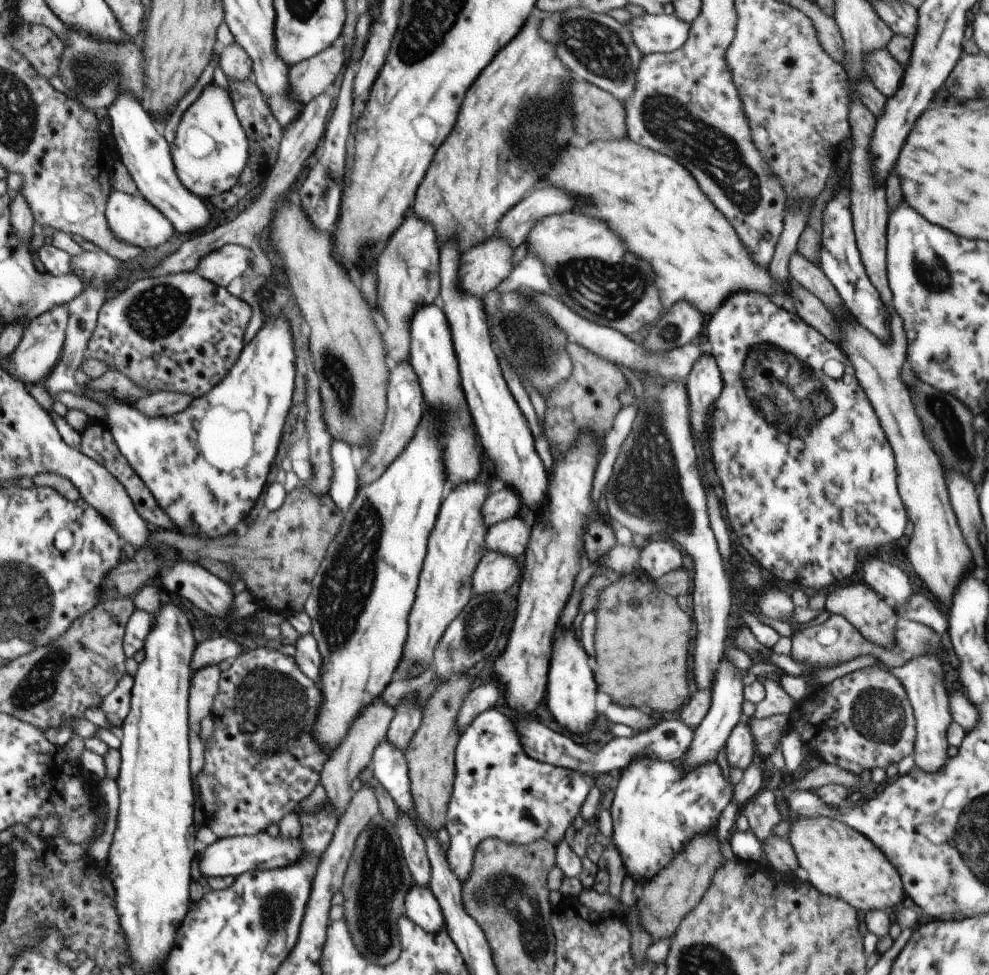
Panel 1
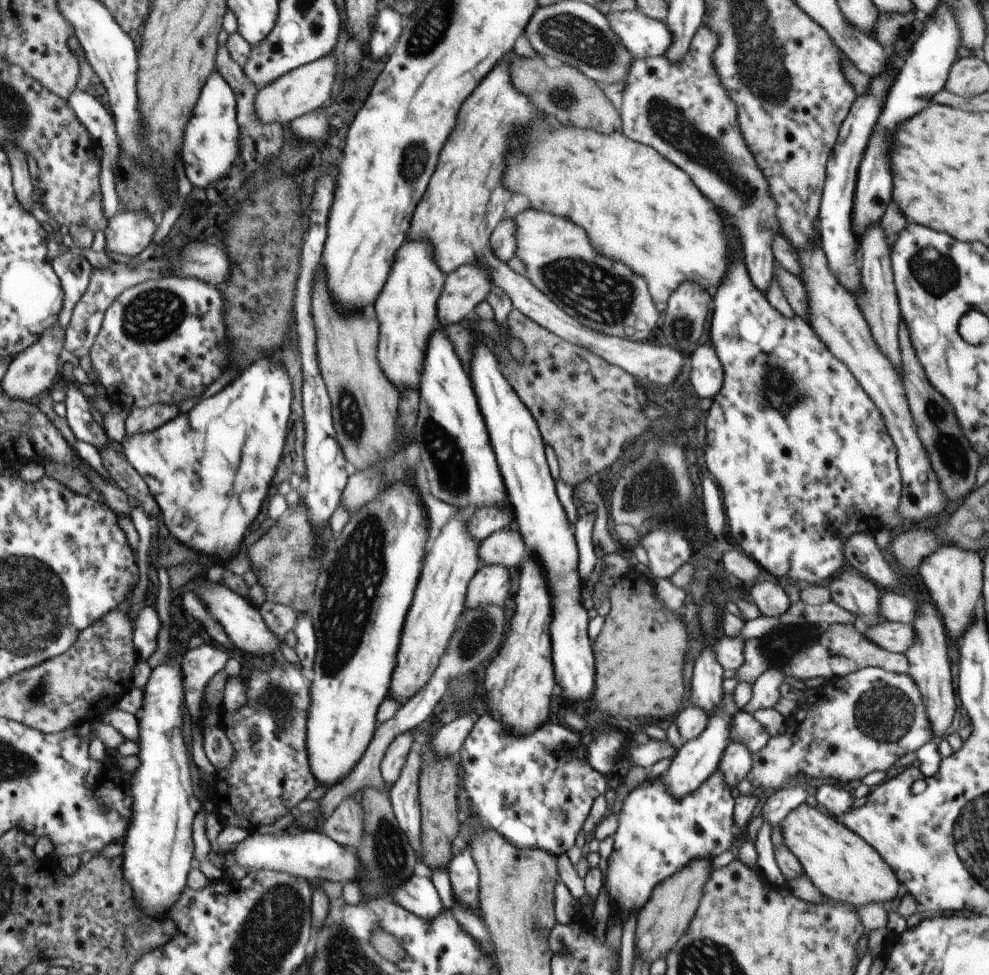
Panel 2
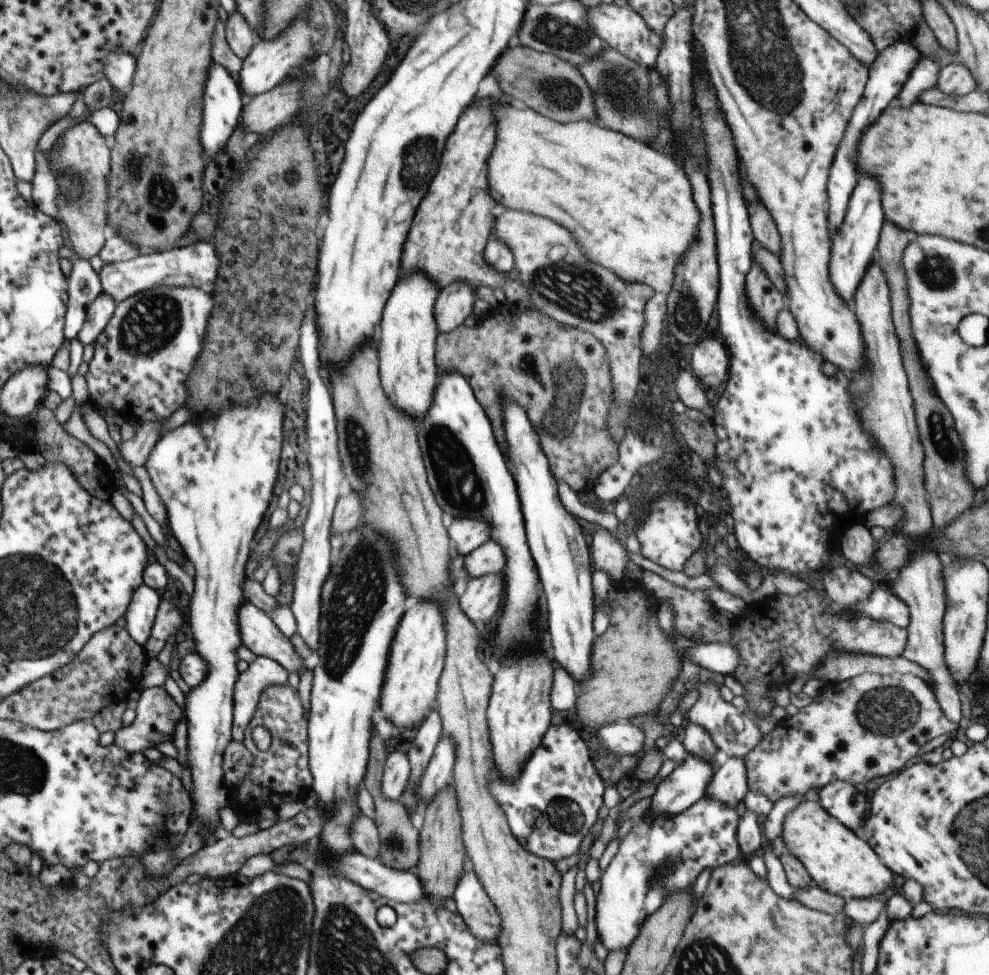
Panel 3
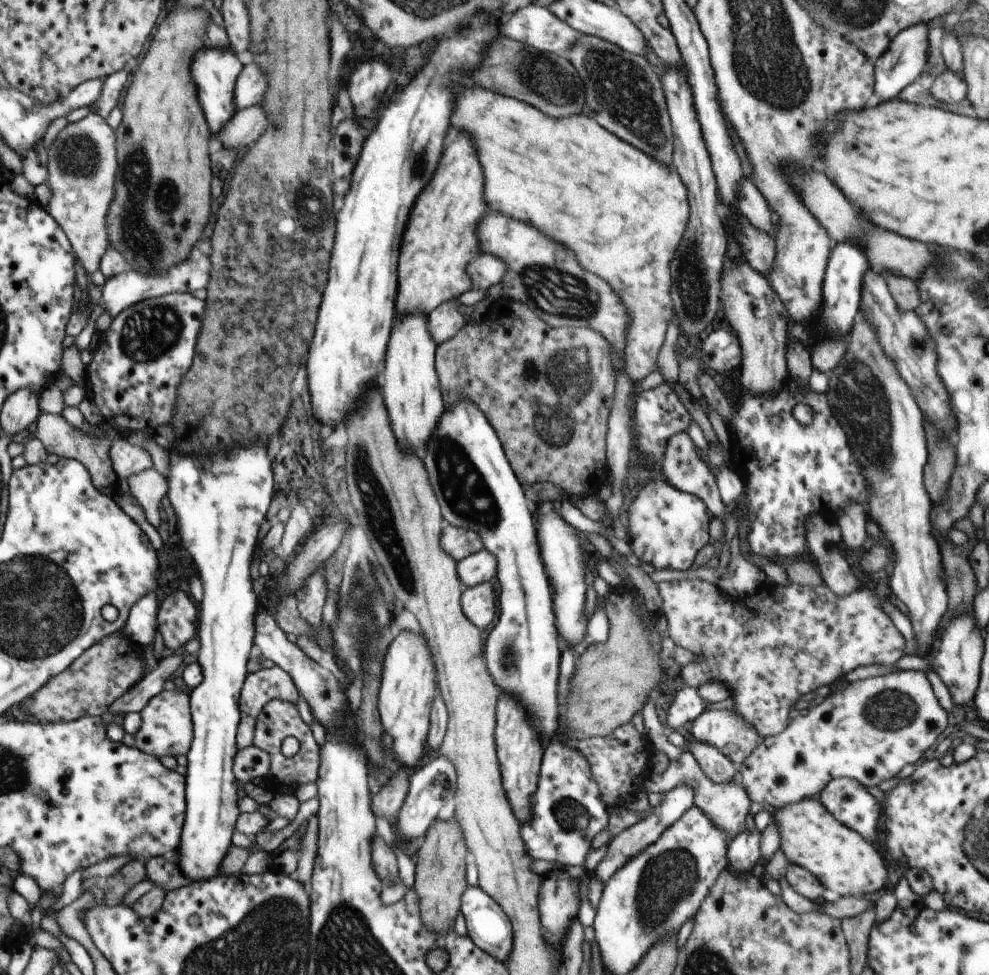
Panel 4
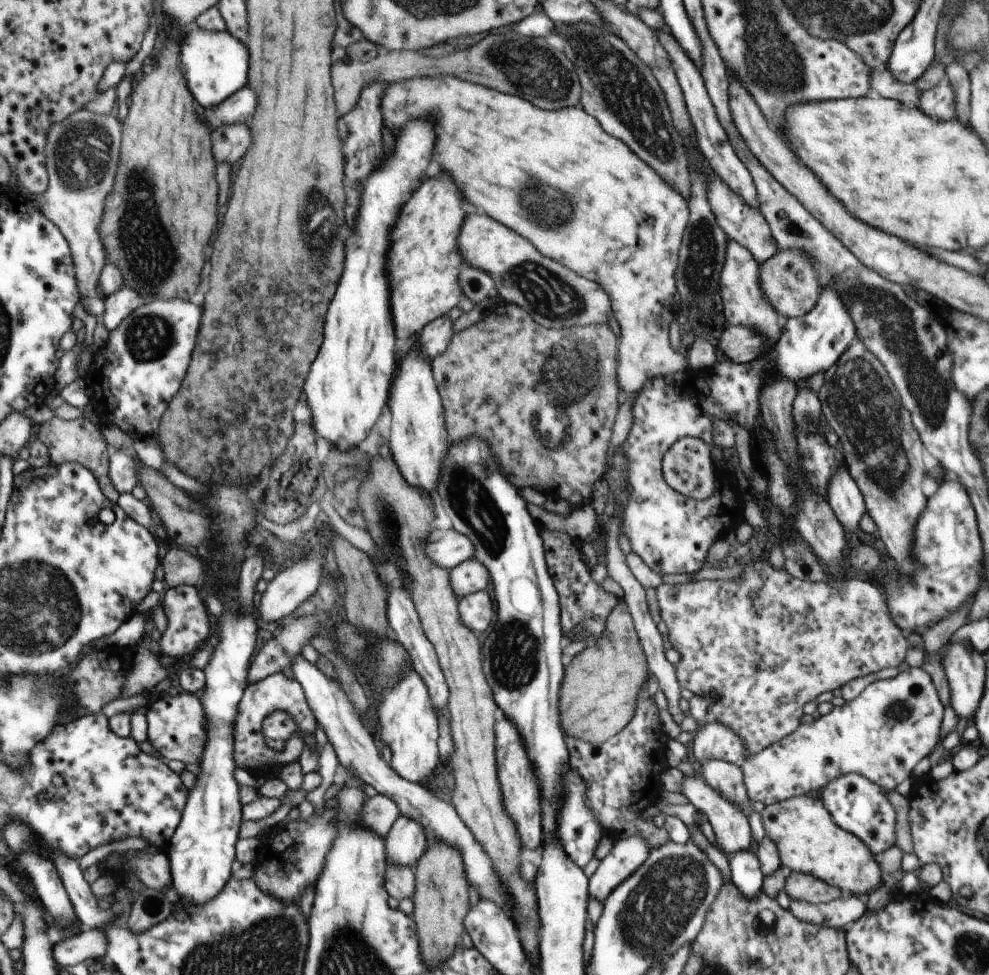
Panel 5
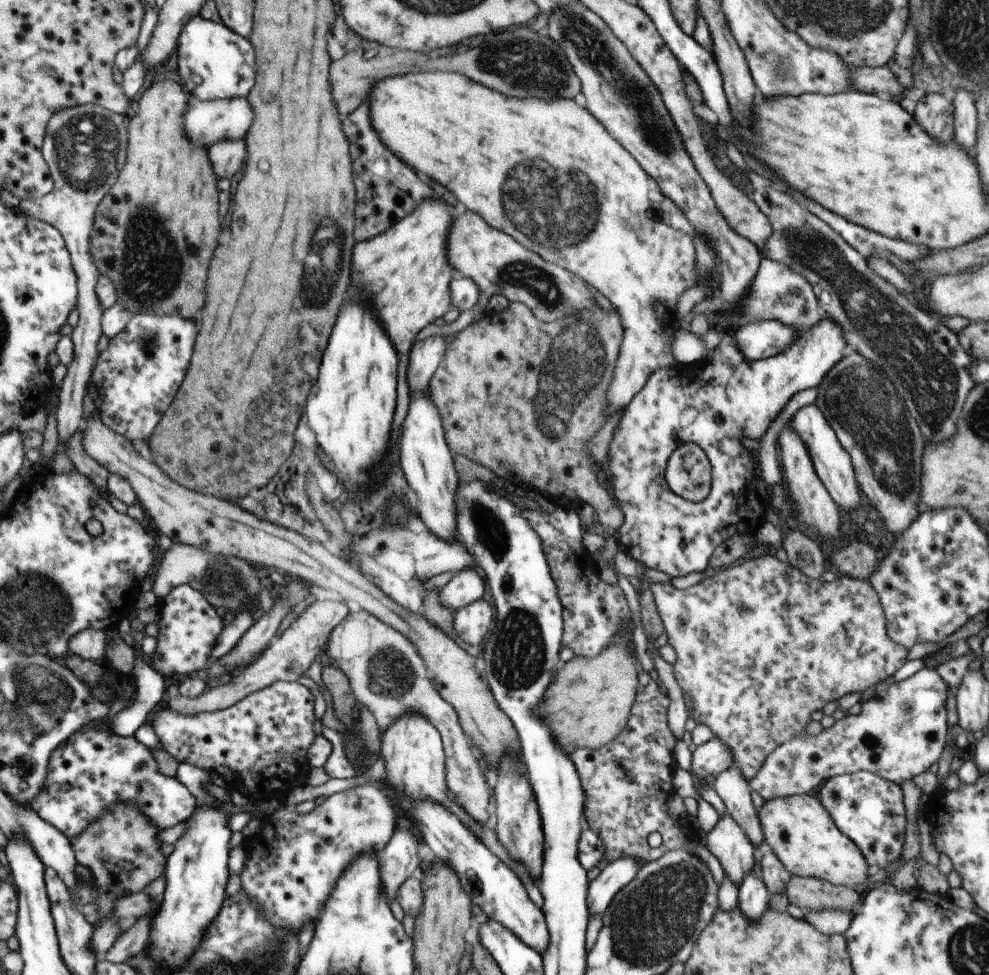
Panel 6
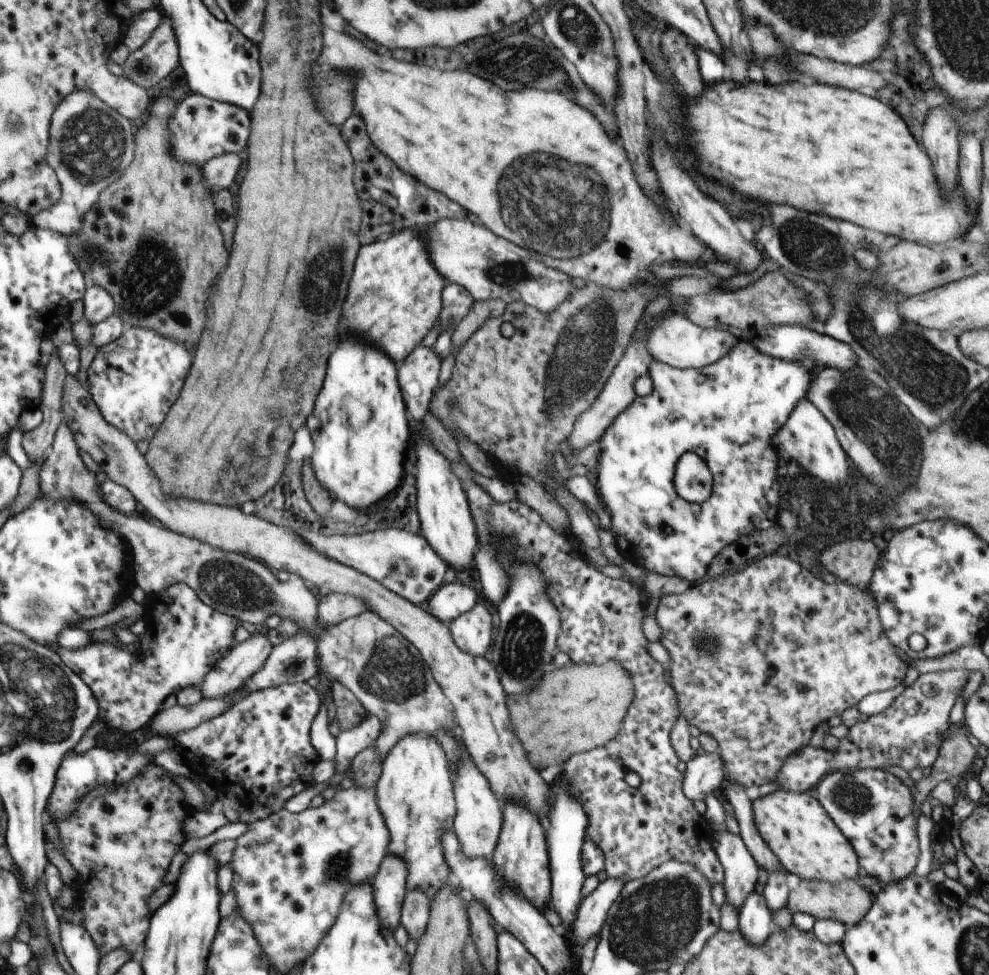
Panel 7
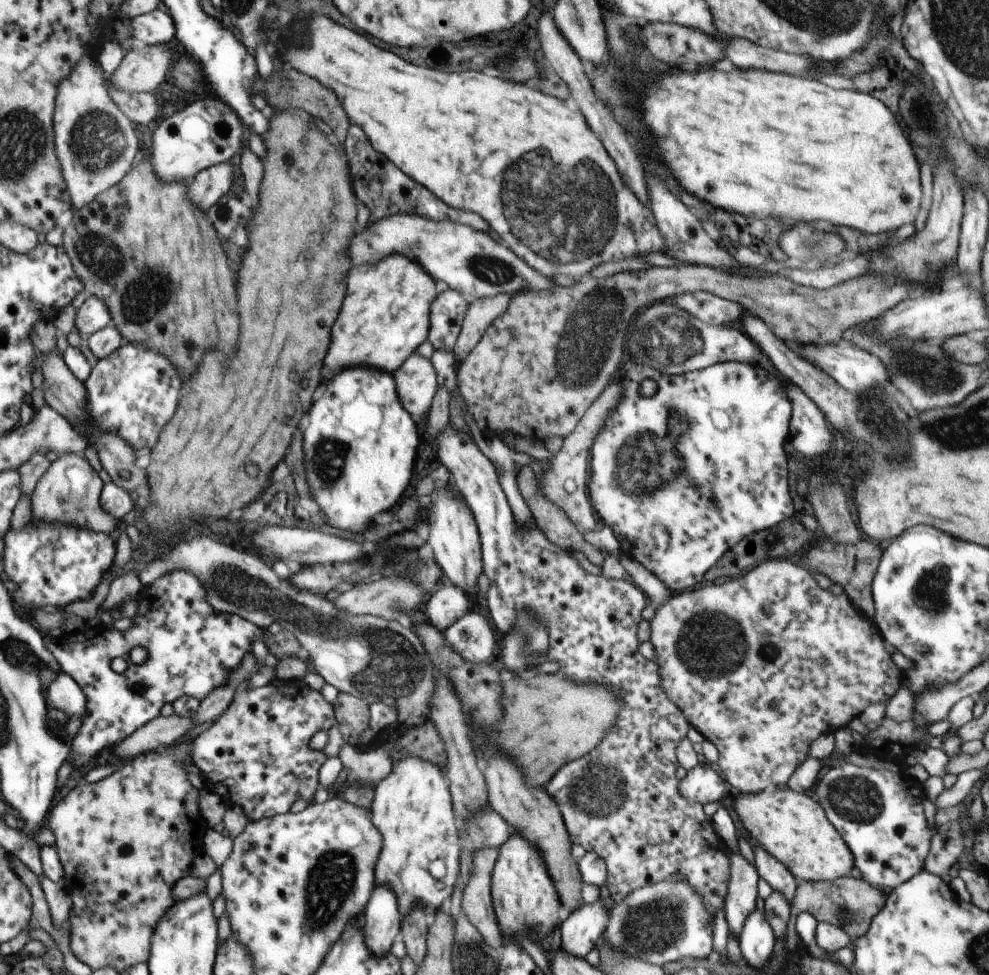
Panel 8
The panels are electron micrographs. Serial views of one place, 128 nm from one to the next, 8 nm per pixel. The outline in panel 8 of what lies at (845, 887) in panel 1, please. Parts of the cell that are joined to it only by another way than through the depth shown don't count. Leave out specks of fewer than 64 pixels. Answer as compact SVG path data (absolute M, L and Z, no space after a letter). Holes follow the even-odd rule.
M773 787L772 789L766 789L762 792L749 793L749 794L737 794L735 797L735 811L738 815L739 820L742 822L742 826L745 827L745 830L748 831L752 840L756 842L755 846L760 846L766 850L770 856L774 856L778 862L781 862L796 878L804 881L826 881L832 882L838 878L850 875L850 870L854 868L854 855L850 852L848 845L842 840L840 833L832 826L832 823L828 820L828 817L825 815L824 809L818 804L818 801L813 797L811 793L801 793L789 790L782 790L779 787Z

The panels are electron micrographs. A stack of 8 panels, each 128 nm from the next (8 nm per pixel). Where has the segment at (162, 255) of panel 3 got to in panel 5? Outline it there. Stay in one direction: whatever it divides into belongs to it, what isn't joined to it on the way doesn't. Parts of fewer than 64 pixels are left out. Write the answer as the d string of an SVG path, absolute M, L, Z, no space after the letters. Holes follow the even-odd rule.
M123 286L118 292L114 292L104 299L106 310L99 320L109 331L116 330L124 318L128 318L134 310L146 302L136 290Z

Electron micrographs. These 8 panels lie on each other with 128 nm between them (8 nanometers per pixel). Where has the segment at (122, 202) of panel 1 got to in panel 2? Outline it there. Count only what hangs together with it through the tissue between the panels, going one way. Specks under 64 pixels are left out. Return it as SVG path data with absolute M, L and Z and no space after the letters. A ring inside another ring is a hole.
M118 208L118 211L110 218L109 228L106 229L106 243L110 252L124 254L128 256L140 254L154 240L154 234L159 227L156 219L152 218L144 211L139 213L133 209Z

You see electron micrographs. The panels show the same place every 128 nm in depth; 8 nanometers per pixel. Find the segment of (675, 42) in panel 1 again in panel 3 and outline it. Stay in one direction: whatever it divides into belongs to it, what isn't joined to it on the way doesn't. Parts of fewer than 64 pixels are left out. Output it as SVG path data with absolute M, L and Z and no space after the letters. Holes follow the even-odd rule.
M615 3L588 6L588 22L594 28L596 36L600 36L612 49L618 50L620 54L628 56L630 60L634 60L634 62L638 62L638 64L642 64L648 69L655 69L662 40L660 40L660 36L656 32L652 32L648 28L642 16L636 14L630 7L620 7Z

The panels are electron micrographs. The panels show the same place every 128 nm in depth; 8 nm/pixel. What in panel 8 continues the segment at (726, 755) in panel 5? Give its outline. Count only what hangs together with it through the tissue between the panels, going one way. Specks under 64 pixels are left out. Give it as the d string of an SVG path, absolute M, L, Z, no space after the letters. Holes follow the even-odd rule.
M711 765L692 768L680 781L678 792L692 804L718 802L726 795L724 779L718 769Z

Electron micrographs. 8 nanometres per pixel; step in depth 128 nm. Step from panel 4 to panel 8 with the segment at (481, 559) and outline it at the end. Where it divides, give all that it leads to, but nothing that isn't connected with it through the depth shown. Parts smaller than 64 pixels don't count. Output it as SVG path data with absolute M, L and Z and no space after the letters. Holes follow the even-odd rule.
M447 582L440 590L433 591L424 602L422 611L426 620L440 632L450 628L471 609L469 596L460 588Z

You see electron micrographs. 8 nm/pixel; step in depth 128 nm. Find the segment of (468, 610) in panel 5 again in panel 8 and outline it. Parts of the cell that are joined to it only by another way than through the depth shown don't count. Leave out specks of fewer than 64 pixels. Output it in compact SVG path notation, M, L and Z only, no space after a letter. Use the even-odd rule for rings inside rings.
M468 611L447 628L443 636L445 644L464 660L476 664L491 662L496 638L490 622L482 614Z

